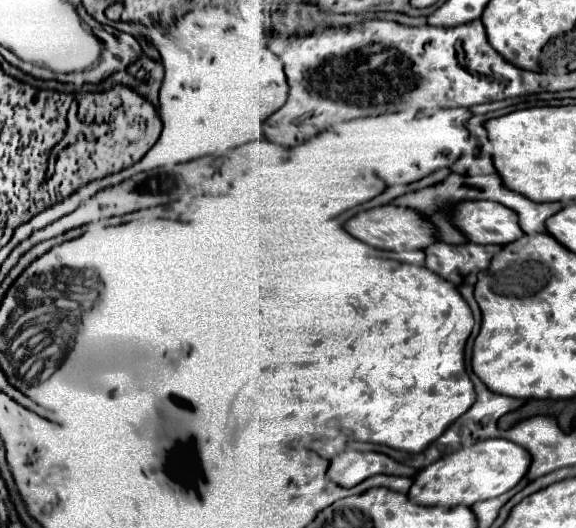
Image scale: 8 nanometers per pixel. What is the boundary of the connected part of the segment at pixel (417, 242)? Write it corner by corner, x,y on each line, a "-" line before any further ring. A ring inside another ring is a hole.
377,206
365,212
355,214
353,218
349,218
343,228
357,240
379,248
379,250
389,250
389,252
403,252
403,250
421,250
429,244
435,242
433,236
433,226
421,218
417,212
409,210
409,208
399,208
399,206

